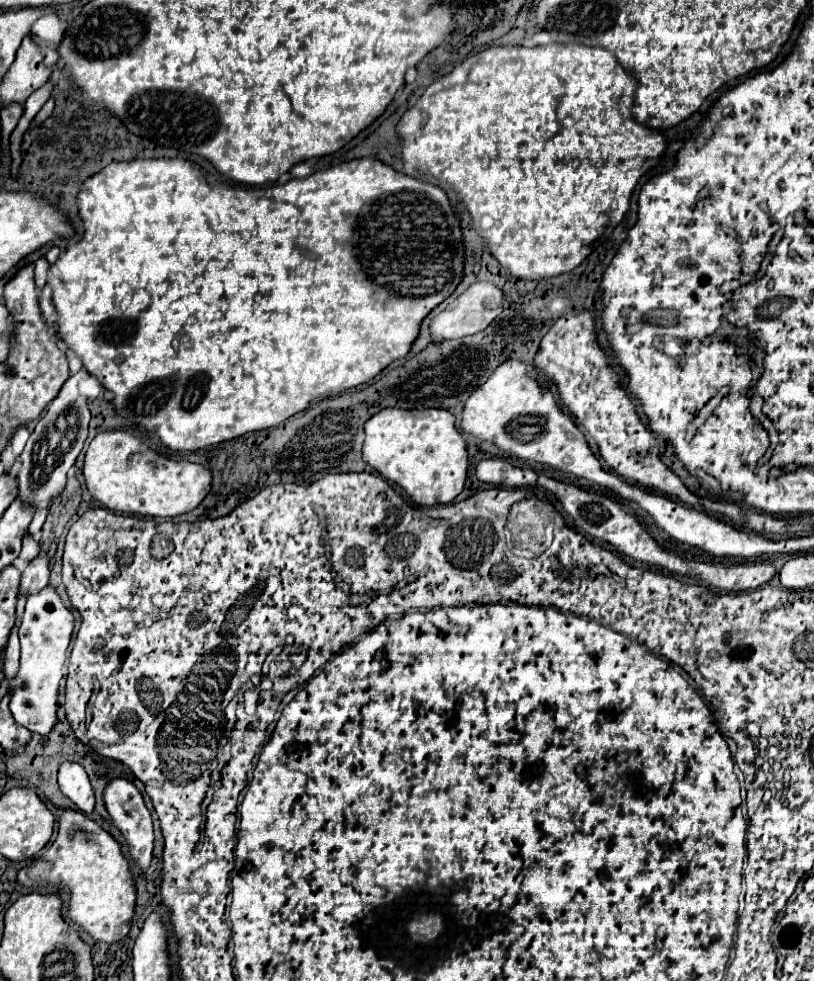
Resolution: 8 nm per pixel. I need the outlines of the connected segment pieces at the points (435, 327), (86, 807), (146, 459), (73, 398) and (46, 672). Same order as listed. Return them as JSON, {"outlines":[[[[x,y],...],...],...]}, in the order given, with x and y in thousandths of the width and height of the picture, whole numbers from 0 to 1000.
{"outlines":[[[[582,288],[577,291],[560,307],[555,307],[541,321],[536,321],[528,329],[528,341],[533,348],[543,346],[563,346],[572,341],[582,341],[597,335],[617,317],[617,299],[604,288]]],[[[81,776],[74,780],[71,800],[74,800],[74,806],[84,814],[88,814],[98,827],[111,829],[115,825],[115,806],[111,802],[106,786],[96,778]]],[[[152,439],[120,441],[113,448],[103,466],[101,484],[111,505],[130,519],[187,527],[216,527],[236,521],[251,509],[260,490],[248,474],[194,464],[170,445]]],[[[98,376],[91,380],[74,397],[74,401],[61,409],[57,423],[47,429],[44,437],[39,439],[27,464],[25,464],[25,478],[22,478],[22,509],[32,519],[44,519],[44,511],[66,511],[81,496],[81,484],[86,476],[93,472],[93,466],[101,460],[101,454],[108,443],[108,429],[111,419],[106,407],[96,401],[96,388],[106,386],[108,380]]],[[[54,598],[47,607],[32,613],[32,623],[25,637],[25,682],[15,692],[15,717],[12,725],[20,737],[34,741],[39,747],[57,749],[69,737],[69,710],[76,692],[76,678],[81,674],[81,662],[91,641],[91,629],[79,619],[66,600]]]]}

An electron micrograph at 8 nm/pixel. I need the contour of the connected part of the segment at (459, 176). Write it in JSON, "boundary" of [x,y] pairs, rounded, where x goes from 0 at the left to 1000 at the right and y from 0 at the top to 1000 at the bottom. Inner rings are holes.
{"boundary":[[[678,44],[678,46],[661,46],[661,48],[602,48],[602,50],[595,50],[595,52],[585,54],[585,56],[580,56],[580,58],[575,58],[575,60],[572,60],[570,64],[565,64],[555,74],[550,74],[550,76],[536,81],[536,83],[518,95],[518,99],[511,103],[511,107],[509,107],[506,111],[501,111],[501,113],[494,117],[494,121],[491,121],[489,127],[486,127],[486,136],[489,136],[489,142],[491,142],[491,146],[494,146],[494,164],[496,164],[499,168],[506,168],[506,170],[521,174],[521,176],[528,176],[531,180],[536,180],[538,185],[548,187],[553,193],[558,193],[558,195],[565,199],[568,207],[572,209],[572,213],[575,213],[575,217],[577,217],[577,221],[580,221],[580,231],[582,231],[582,235],[600,248],[602,258],[614,266],[617,272],[622,272],[624,276],[629,276],[631,282],[639,282],[639,284],[671,284],[671,282],[681,282],[681,280],[688,280],[688,278],[698,278],[698,276],[703,276],[705,272],[710,272],[710,270],[727,258],[727,248],[742,238],[747,225],[749,225],[749,223],[757,223],[757,225],[764,223],[764,219],[767,219],[767,217],[771,215],[771,211],[774,211],[774,199],[776,199],[776,195],[779,195],[784,182],[786,182],[791,176],[796,176],[801,170],[806,170],[806,168],[811,166],[813,156],[816,156],[816,150],[818,150],[818,148],[816,148],[816,140],[813,140],[811,134],[801,134],[801,131],[786,129],[784,125],[776,125],[774,111],[776,111],[776,105],[779,105],[779,93],[781,93],[781,83],[779,83],[779,78],[776,78],[771,72],[767,72],[767,70],[757,64],[757,58],[754,58],[749,52],[742,52],[740,48],[720,48],[720,46],[705,46],[705,44],[698,44],[698,46]]]}

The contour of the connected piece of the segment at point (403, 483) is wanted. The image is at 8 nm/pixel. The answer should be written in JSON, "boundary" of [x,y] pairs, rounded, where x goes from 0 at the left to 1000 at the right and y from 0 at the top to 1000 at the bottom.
{"boundary":[[[474,415],[450,429],[447,441],[447,470],[474,490],[489,494],[506,513],[516,517],[553,513],[570,498],[575,478],[572,450],[563,441],[553,419]]]}

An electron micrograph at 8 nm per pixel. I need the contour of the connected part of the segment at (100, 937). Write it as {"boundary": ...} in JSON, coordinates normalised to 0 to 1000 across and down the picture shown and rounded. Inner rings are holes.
{"boundary":[[[76,825],[69,857],[61,861],[54,874],[39,876],[37,882],[22,888],[22,900],[34,906],[66,904],[84,908],[84,933],[88,941],[101,945],[118,959],[143,961],[160,949],[167,906],[157,878],[140,853],[93,825]]]}

